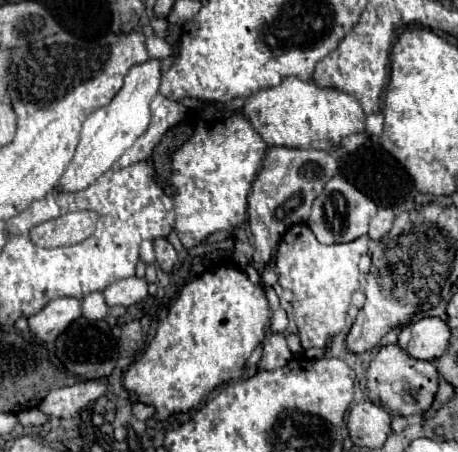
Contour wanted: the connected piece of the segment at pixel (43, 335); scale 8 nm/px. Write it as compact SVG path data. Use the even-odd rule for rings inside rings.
M77 298L51 300L43 310L29 316L29 328L41 342L53 342L75 318L81 316Z

